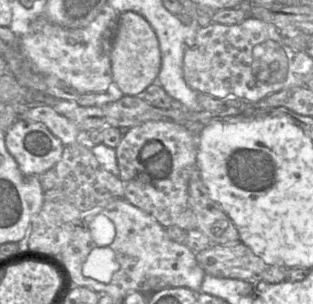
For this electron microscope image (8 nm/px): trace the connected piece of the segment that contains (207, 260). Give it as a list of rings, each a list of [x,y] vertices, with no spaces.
[[[242,242],[212,244],[195,255],[199,266],[211,276],[241,279],[251,284],[280,283],[287,280],[288,268],[267,264]]]

